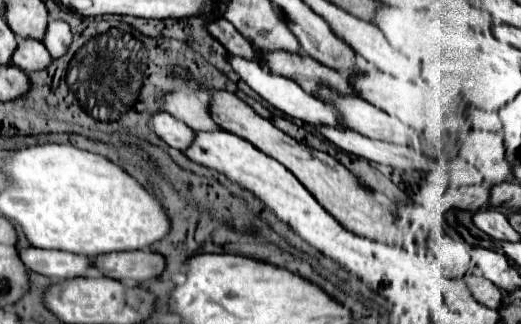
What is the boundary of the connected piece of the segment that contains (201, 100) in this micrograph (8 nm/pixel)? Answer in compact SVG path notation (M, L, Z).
M182 89L164 95L164 111L176 115L194 131L220 131L220 125L212 119L210 99L204 93Z

